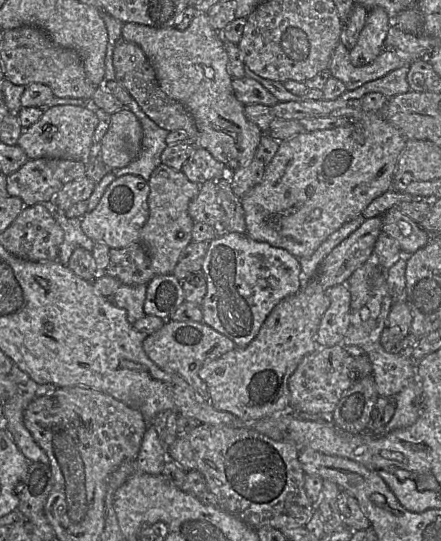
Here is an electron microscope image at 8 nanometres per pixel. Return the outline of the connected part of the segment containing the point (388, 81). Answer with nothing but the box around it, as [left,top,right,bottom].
[339,65,410,100]

